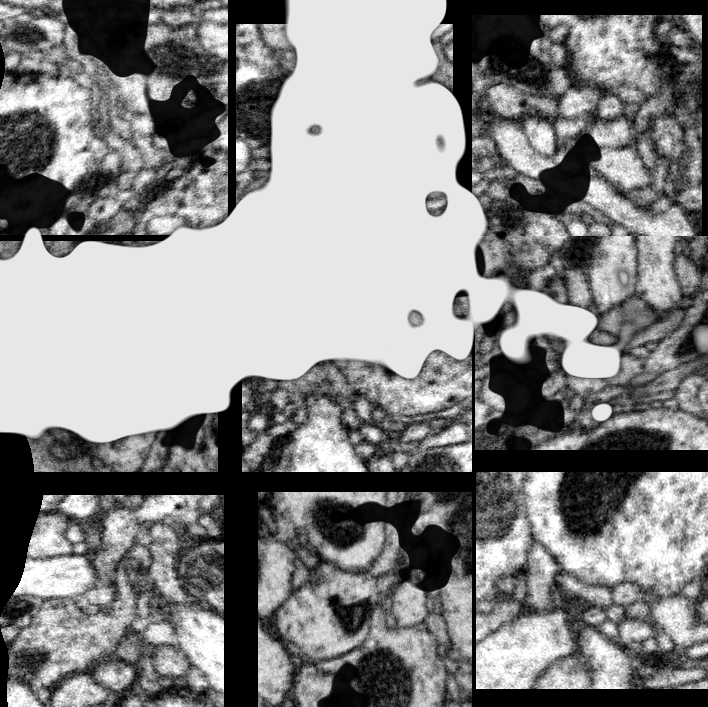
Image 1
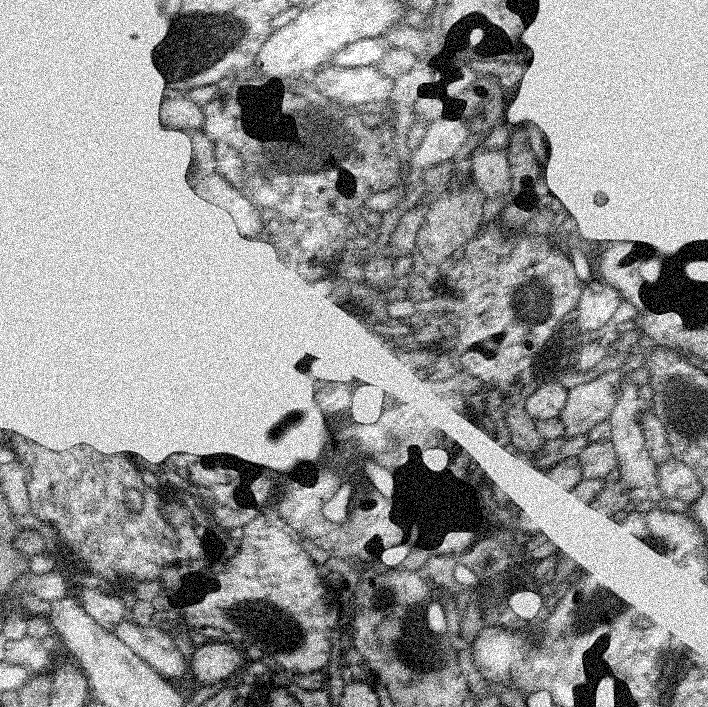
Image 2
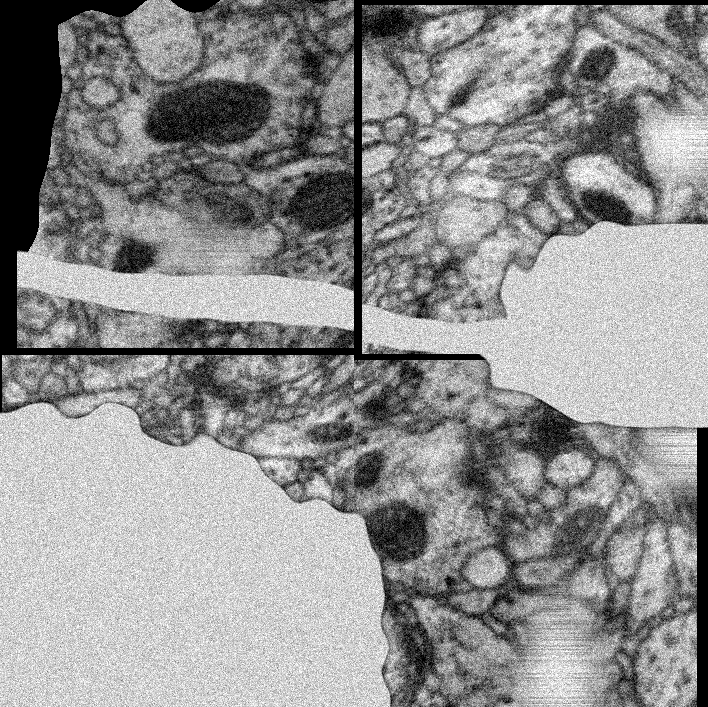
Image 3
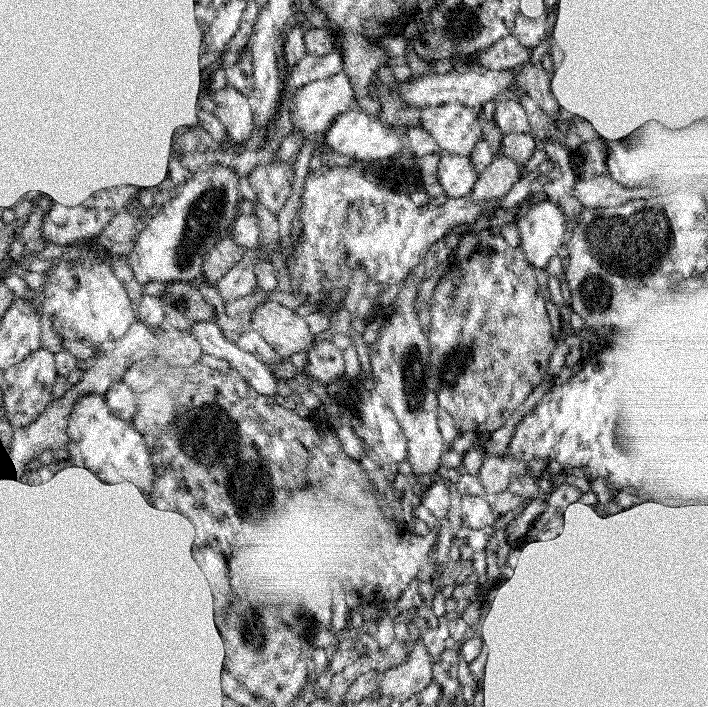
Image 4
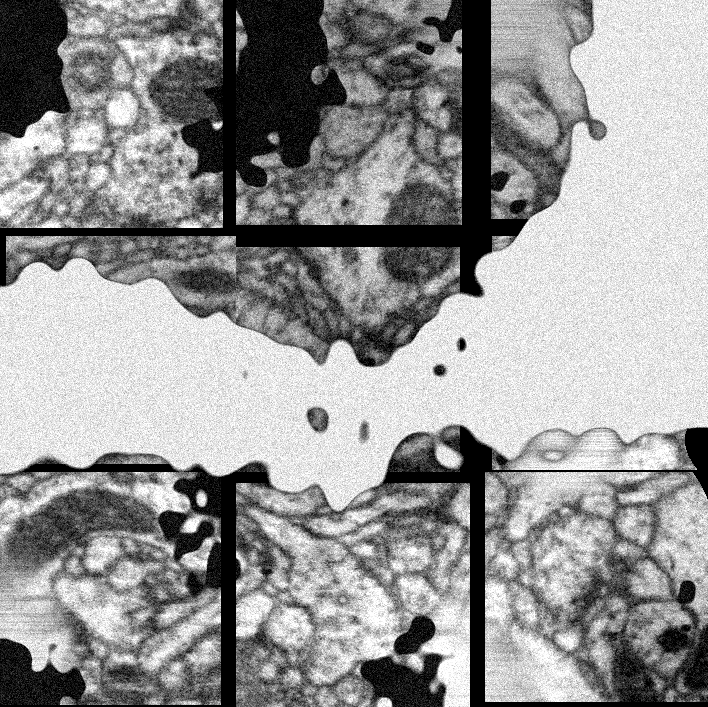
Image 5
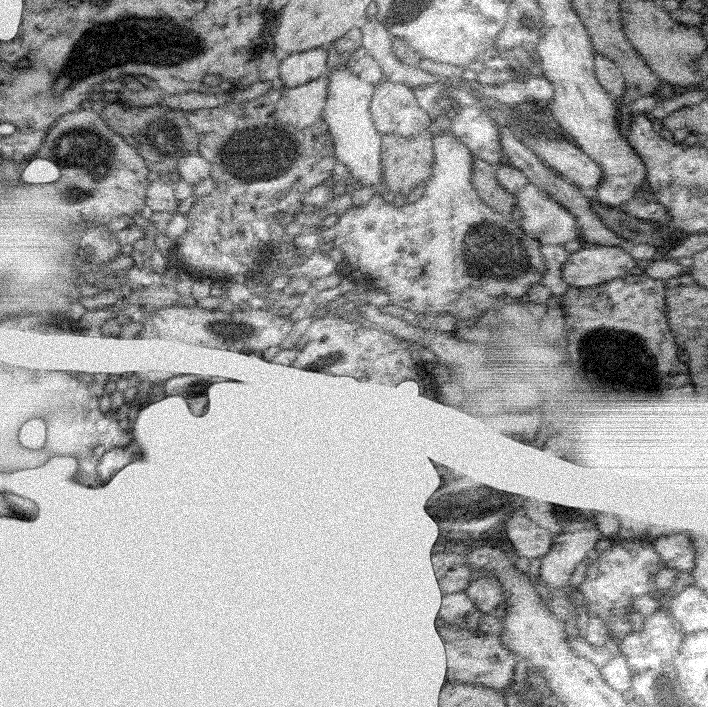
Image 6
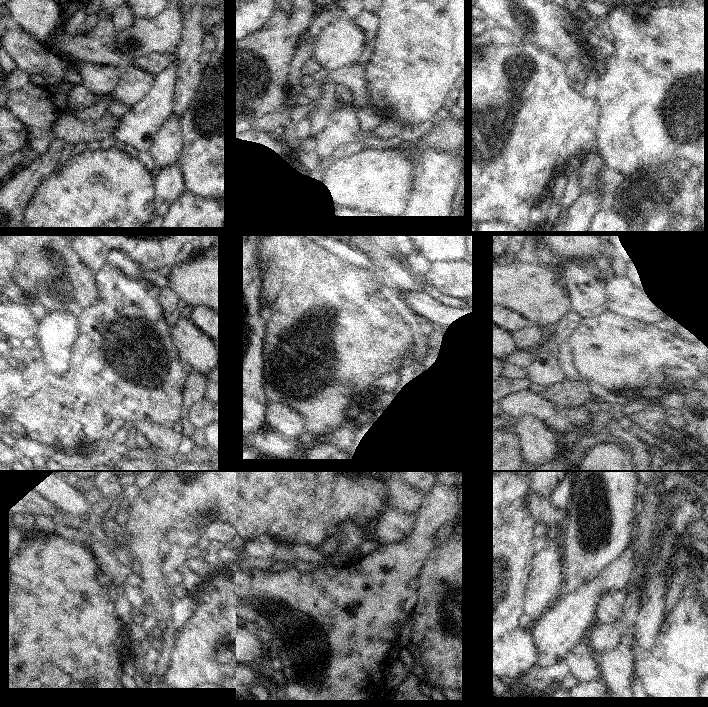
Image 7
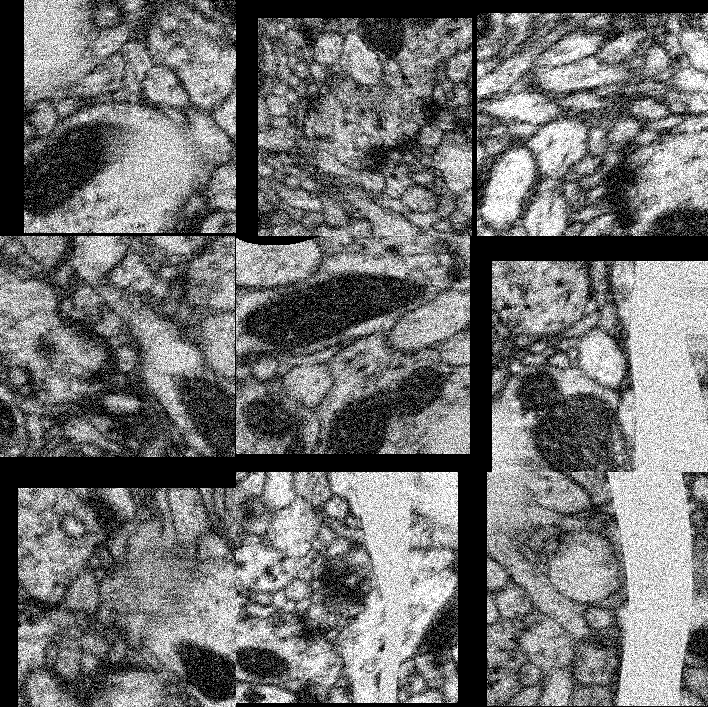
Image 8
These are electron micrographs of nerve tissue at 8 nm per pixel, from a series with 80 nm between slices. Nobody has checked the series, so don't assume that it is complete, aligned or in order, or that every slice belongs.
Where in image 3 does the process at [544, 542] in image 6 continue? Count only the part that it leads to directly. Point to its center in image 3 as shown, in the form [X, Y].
[591, 584]

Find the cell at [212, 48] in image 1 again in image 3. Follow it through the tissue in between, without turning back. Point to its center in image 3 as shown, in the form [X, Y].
[226, 172]

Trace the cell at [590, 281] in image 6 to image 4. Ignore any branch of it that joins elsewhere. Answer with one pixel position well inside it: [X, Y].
[366, 138]

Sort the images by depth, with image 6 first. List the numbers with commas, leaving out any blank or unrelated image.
6, 5, 3, 7, 2, 4, 8, 1

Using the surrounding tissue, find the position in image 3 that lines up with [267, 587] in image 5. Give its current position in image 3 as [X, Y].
[422, 690]

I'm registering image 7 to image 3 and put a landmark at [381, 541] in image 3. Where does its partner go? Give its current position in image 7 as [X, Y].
[441, 603]

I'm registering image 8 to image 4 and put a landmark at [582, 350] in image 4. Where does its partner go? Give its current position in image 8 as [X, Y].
[498, 363]

